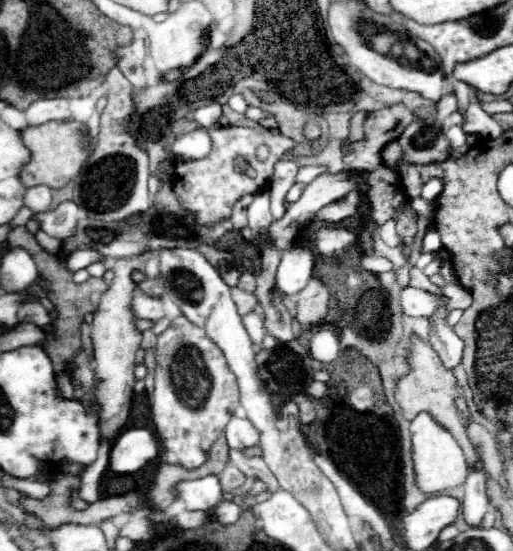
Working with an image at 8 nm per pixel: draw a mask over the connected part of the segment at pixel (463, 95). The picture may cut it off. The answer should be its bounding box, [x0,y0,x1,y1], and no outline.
[455,82,471,116]

